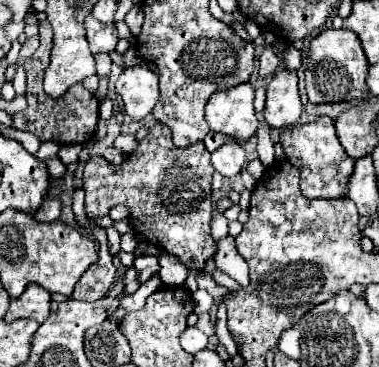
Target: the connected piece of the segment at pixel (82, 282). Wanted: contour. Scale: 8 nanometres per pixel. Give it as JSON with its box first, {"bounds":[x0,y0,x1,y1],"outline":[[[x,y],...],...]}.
{"bounds":[71,230,117,302],"outline":[[[96,230],[93,235],[96,235],[96,240],[99,242],[99,260],[93,266],[89,266],[89,270],[79,278],[71,294],[71,298],[87,300],[87,302],[103,298],[111,290],[115,282],[115,272],[117,272],[117,268],[113,266],[113,256],[107,250],[105,230]]]}

